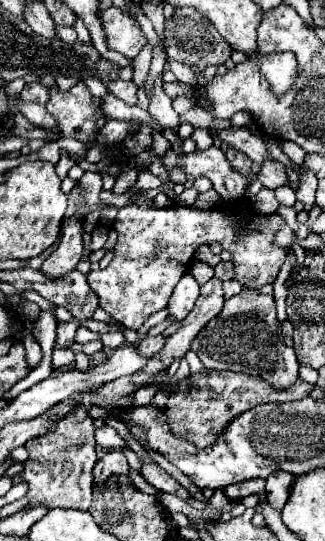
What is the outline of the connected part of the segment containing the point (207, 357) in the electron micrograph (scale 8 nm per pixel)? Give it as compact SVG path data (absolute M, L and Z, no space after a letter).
M243 288L241 294L225 300L225 308L219 318L211 320L193 340L191 350L209 370L245 372L249 376L261 376L275 390L287 390L299 376L299 364L293 348L287 348L279 330L275 314L275 300L271 296L255 294Z

